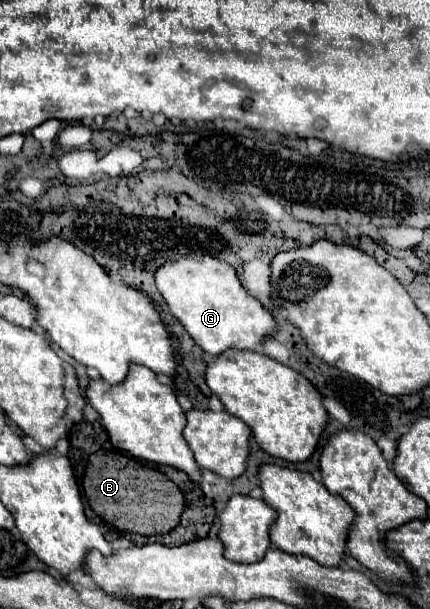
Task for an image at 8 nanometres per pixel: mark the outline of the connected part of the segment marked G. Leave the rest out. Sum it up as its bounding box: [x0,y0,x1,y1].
[155,254,277,356]

